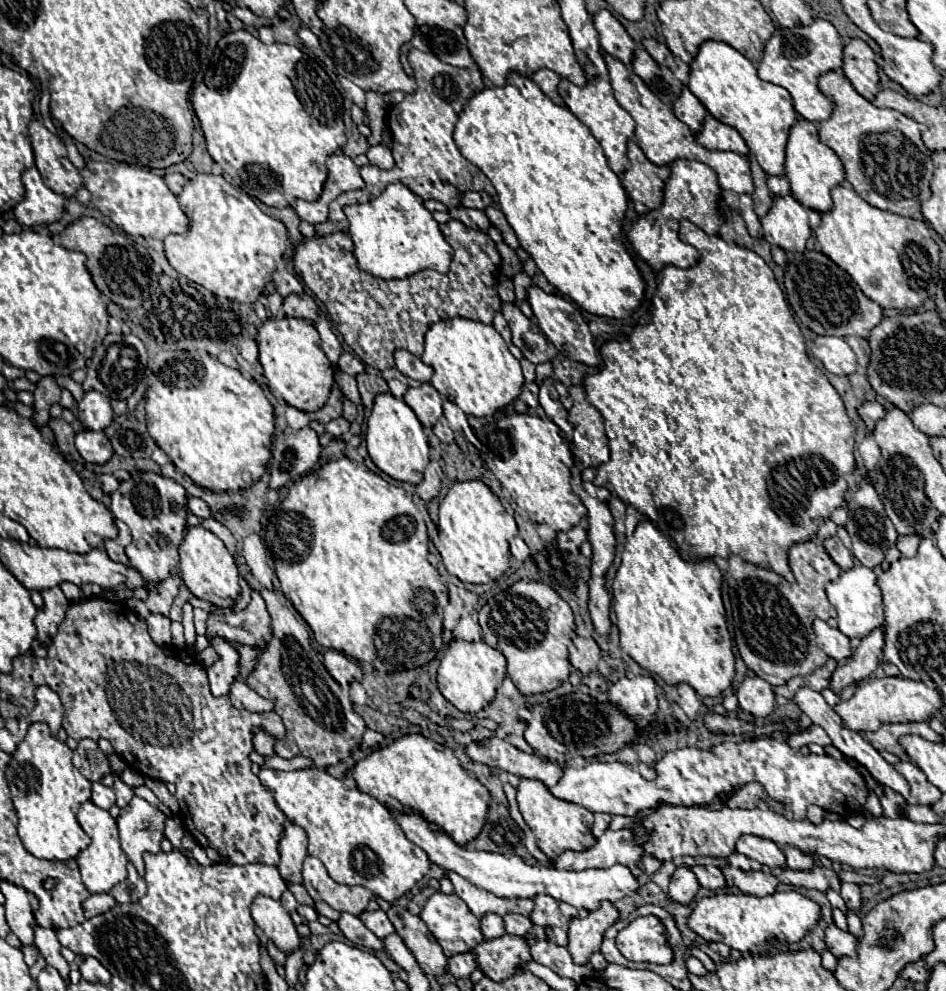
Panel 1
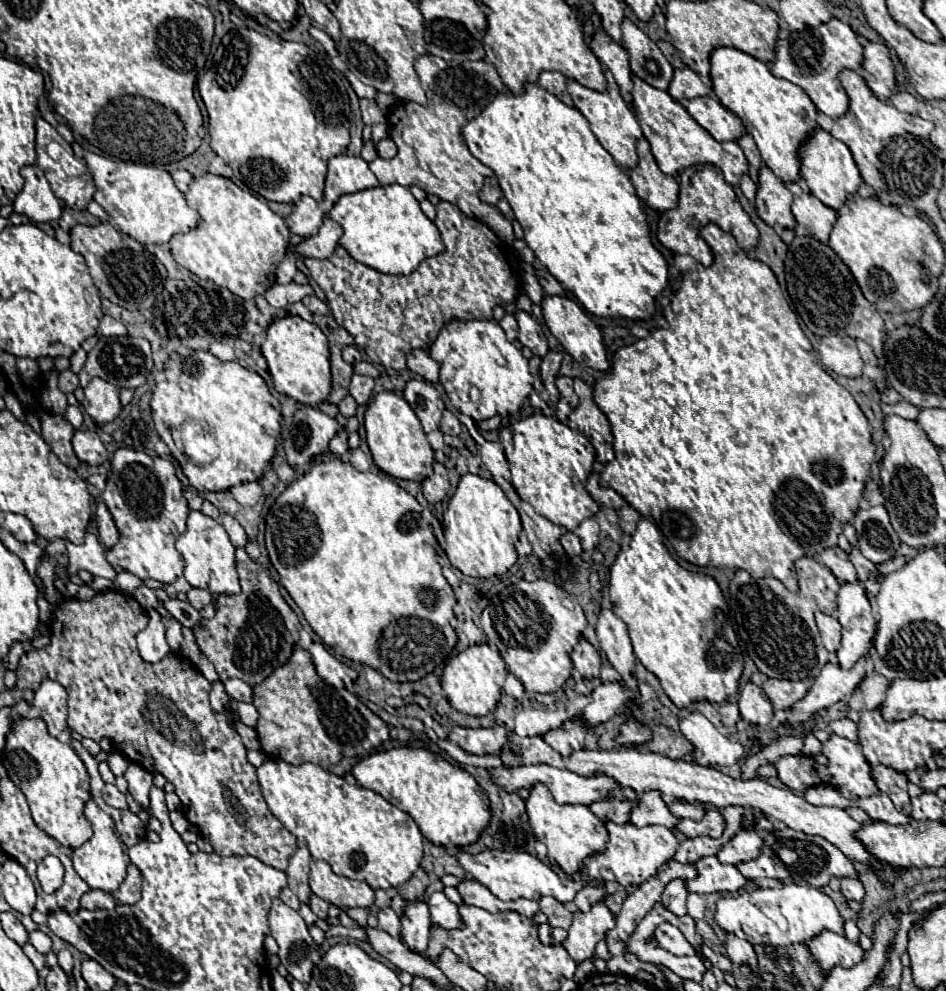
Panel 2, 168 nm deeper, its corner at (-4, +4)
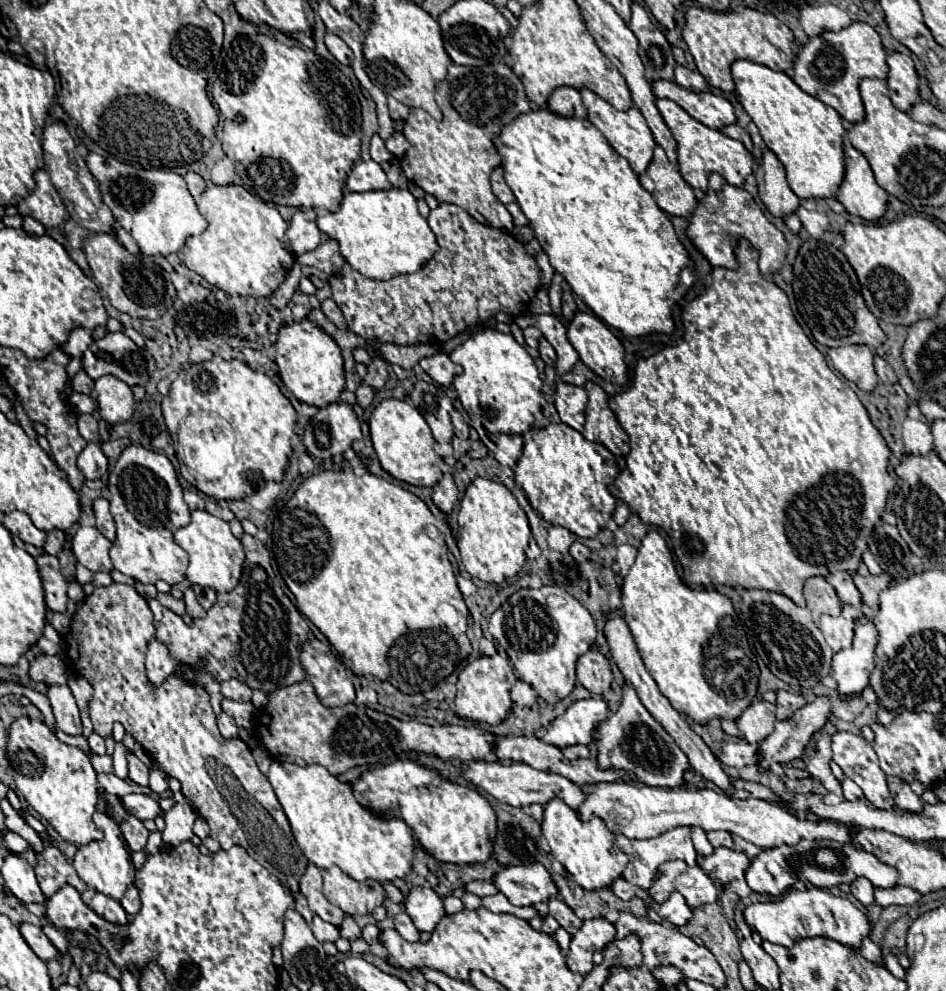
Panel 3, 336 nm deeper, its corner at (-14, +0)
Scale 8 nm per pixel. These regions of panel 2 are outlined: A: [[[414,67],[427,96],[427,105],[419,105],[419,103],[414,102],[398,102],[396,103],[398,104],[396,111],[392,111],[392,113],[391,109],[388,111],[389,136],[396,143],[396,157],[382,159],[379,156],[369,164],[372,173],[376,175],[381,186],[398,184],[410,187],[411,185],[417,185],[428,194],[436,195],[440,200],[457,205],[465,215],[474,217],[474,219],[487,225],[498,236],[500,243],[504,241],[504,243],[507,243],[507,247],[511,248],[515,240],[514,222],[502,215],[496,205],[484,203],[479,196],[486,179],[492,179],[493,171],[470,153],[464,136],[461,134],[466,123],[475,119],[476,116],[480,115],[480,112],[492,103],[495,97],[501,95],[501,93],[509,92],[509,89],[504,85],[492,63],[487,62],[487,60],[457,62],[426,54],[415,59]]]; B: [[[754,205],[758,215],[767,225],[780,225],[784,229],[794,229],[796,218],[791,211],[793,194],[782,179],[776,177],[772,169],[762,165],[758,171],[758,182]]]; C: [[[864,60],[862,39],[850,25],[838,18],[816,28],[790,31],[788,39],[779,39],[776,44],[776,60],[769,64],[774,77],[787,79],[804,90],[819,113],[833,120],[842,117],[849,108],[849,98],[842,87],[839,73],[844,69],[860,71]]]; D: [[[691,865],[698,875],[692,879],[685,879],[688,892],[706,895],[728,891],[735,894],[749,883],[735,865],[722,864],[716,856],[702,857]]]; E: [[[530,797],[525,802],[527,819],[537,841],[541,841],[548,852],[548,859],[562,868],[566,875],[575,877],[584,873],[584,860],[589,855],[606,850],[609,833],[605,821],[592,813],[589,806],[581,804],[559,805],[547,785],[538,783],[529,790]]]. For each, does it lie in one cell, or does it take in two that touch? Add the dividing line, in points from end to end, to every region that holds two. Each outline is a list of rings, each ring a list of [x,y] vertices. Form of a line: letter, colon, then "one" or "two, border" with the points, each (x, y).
A: one
B: one
C: one
D: one
E: one

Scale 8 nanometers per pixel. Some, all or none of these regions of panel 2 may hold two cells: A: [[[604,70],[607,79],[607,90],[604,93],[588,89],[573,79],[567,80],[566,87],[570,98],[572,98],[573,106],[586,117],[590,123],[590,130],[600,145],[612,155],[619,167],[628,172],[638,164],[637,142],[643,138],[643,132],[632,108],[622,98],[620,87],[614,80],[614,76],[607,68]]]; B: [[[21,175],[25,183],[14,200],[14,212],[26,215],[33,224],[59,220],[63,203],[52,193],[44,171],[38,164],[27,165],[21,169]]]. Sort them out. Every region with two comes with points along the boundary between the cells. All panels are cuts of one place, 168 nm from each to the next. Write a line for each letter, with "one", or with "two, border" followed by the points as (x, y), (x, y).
A: one
B: one

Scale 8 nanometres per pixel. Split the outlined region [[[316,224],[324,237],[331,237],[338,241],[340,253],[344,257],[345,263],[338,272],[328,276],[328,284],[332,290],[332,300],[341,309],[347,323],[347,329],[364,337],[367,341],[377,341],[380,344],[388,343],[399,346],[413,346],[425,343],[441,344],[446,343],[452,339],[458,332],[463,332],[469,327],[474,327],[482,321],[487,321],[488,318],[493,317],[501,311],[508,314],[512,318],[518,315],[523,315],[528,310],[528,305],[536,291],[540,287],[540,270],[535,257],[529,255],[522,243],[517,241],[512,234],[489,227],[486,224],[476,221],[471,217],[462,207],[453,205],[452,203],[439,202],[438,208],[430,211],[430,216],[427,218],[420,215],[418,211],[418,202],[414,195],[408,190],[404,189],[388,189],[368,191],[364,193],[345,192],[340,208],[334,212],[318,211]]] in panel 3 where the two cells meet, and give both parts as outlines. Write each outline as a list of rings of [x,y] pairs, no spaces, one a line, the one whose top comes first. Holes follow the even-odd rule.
[[[404,189],[345,192],[340,208],[334,212],[318,211],[316,224],[324,237],[338,241],[345,262],[370,279],[387,280],[395,275],[417,273],[440,250],[438,238],[428,225],[427,218],[420,215],[414,195]]]
[[[439,202],[438,208],[430,211],[427,221],[438,238],[440,250],[417,273],[395,275],[387,280],[370,279],[345,262],[338,272],[328,276],[332,300],[344,314],[347,329],[368,342],[399,346],[439,345],[501,311],[512,318],[529,312],[528,305],[541,284],[541,273],[535,257],[525,251],[520,241],[506,231],[476,221],[462,207],[452,203]]]

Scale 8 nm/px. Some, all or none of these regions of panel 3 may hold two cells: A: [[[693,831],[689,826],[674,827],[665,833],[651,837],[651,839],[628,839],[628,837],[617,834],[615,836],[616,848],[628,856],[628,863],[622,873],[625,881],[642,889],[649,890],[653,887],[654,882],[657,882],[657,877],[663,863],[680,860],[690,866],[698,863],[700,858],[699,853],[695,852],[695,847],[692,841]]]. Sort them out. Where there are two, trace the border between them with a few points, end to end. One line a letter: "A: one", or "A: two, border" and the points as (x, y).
A: one

